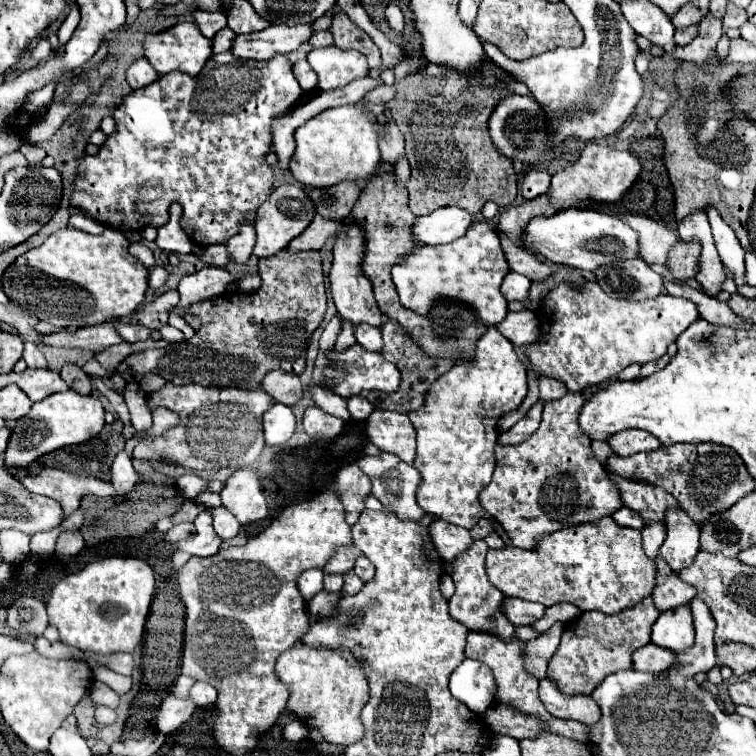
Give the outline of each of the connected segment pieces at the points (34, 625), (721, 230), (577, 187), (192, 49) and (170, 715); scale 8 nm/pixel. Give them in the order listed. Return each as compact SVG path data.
M19 597L11 607L9 607L9 617L7 623L11 629L39 637L43 635L47 627L47 611L45 603L35 599L35 597Z
M707 207L707 217L709 217L709 225L713 229L713 239L715 239L715 247L719 251L719 257L723 261L723 265L727 265L733 275L735 275L735 283L737 285L745 285L745 261L743 261L743 247L739 245L735 233L725 225L725 221L721 219L719 211L715 207Z
M587 143L577 163L553 175L551 201L557 207L557 211L569 209L569 207L581 207L589 199L615 203L633 185L639 171L641 171L641 165L629 151L617 151L601 143Z
M177 23L165 31L159 31L159 33L151 33L151 35L145 35L143 39L143 51L145 51L145 57L147 61L153 65L153 69L161 75L165 73L171 73L171 71L183 71L183 73L189 73L189 75L197 75L205 61L213 55L211 51L211 41L205 39L197 25L195 23Z
M169 695L161 703L161 715L157 717L157 729L161 733L173 733L175 729L179 729L183 723L191 719L193 711L195 711L195 705L189 699L175 699L173 695Z

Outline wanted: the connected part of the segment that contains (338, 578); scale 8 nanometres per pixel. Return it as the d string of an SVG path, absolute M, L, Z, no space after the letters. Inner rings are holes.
M333 573L333 575L325 575L325 589L331 591L331 593L341 593L343 589L343 575L339 573Z

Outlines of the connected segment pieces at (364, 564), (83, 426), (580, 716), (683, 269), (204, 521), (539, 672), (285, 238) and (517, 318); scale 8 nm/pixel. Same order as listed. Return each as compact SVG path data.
M361 555L361 557L357 559L353 571L355 571L363 581L371 581L373 575L375 575L375 567L373 567L373 563L371 563L365 555Z
M75 389L59 391L51 397L45 397L39 403L33 403L27 417L19 419L11 433L9 447L5 451L5 465L29 467L35 459L39 459L45 453L51 453L67 445L77 445L95 437L105 425L103 415L105 415L105 409L97 397L79 395L75 393Z
M543 679L539 683L539 699L545 705L545 709L559 719L575 719L583 725L593 725L601 717L599 705L589 695L567 697L549 679Z
M679 239L675 243L675 249L671 249L669 253L669 261L665 267L673 273L675 279L681 279L681 281L693 279L695 273L699 271L699 253L701 253L699 241Z
M209 509L203 510L193 521L197 531L193 537L179 541L177 549L183 549L191 555L199 555L199 557L211 557L219 551L223 539L215 533L212 517Z
M557 621L551 625L549 631L525 643L523 663L527 667L527 673L531 673L535 679L541 681L543 677L547 677L547 663L559 645L561 633L563 633L563 623Z
M281 185L281 187L277 187L271 193L271 197L257 211L257 221L255 221L257 243L253 247L253 255L271 257L271 255L283 251L293 237L301 235L307 229L307 225L311 223L313 217L315 217L315 205L309 199L305 189L301 189L297 185Z
M533 311L507 313L507 317L497 325L499 333L507 337L515 347L525 347L539 335L539 321Z

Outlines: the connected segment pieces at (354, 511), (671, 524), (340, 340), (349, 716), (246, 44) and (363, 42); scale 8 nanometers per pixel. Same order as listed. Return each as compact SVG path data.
M357 463L345 465L337 474L335 480L338 495L345 507L345 519L349 525L353 525L365 509L365 497L371 493L371 481Z
M683 509L667 511L667 539L659 553L675 573L695 561L699 553L699 527Z
M341 319L341 333L337 337L337 347L345 349L345 347L351 347L355 345L355 337L353 337L353 323L349 319Z
M297 643L277 659L277 677L291 689L287 709L291 709L307 727L319 727L323 737L335 745L351 745L363 739L359 713L369 701L369 685L363 665L345 649L315 649Z
M269 25L263 31L237 35L231 53L243 61L267 61L279 53L287 55L309 41L311 25Z
M339 9L339 13L335 13L335 21L331 21L329 31L339 49L343 49L343 51L355 49L367 57L369 69L381 69L381 53L379 53L377 45L371 41L371 37L361 27L357 27L347 17L345 11Z

